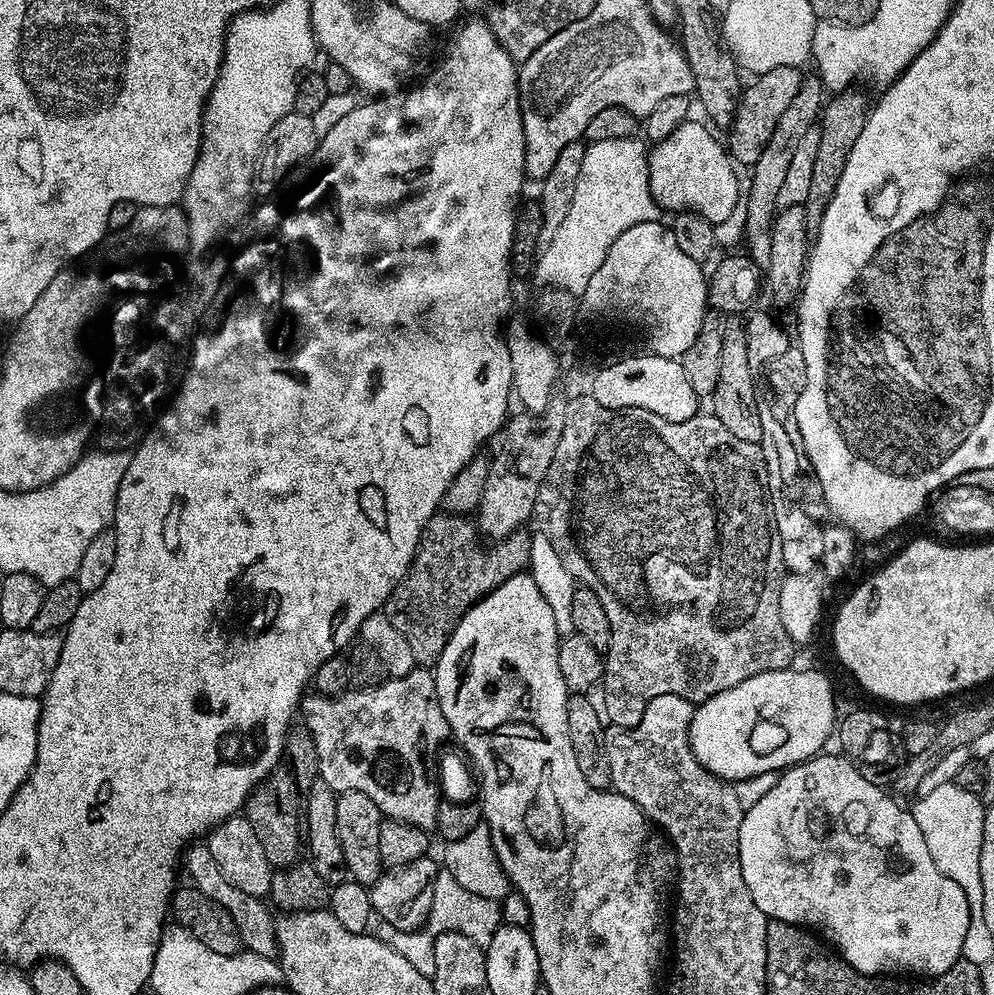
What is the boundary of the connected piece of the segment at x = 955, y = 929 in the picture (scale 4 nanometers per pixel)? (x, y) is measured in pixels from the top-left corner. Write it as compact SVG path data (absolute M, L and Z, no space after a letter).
M817 754L810 760L804 760L792 768L786 768L776 777L776 782L754 806L744 810L742 826L738 830L738 854L742 862L742 878L746 878L746 886L750 890L750 898L754 898L754 906L762 910L769 920L781 920L787 924L807 926L815 930L835 951L839 959L845 960L854 970L863 976L880 976L881 974L908 974L913 972L916 978L935 978L946 974L950 966L961 959L962 942L966 939L966 926L970 926L970 906L966 902L966 894L958 882L946 878L938 866L934 866L934 858L930 858L930 850L926 847L926 838L922 838L922 830L918 830L918 822L912 817L907 807L903 808L896 800L891 800L885 789L874 786L874 782L866 782L863 771L855 768L853 761L843 754L824 756Z

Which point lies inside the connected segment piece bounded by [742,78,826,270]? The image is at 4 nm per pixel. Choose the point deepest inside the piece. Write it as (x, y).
(770, 171)

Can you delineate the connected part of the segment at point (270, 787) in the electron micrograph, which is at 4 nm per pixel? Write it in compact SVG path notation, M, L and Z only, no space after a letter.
M287 767L274 769L267 778L257 784L248 798L246 815L250 826L254 826L254 834L258 834L258 842L262 842L262 850L266 850L266 858L273 869L288 868L301 859L302 793Z

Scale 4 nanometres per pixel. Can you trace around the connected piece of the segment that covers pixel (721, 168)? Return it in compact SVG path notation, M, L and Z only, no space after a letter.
M703 119L700 120L684 120L671 135L651 145L648 181L650 194L661 209L672 208L673 213L697 212L715 226L734 214L742 200L742 184L740 188L740 180L736 177L737 165L721 137L719 140L715 136L717 133Z

